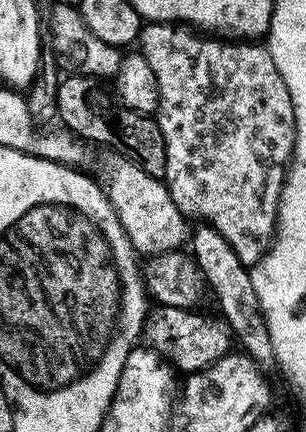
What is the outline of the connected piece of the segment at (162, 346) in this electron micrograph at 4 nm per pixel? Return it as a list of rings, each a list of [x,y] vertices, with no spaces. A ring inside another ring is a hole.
[[[151,307],[147,311],[144,325],[145,343],[155,348],[179,373],[204,372],[220,358],[230,355],[232,333],[221,315],[214,314],[209,320],[208,317],[201,316],[202,314],[193,308]]]

